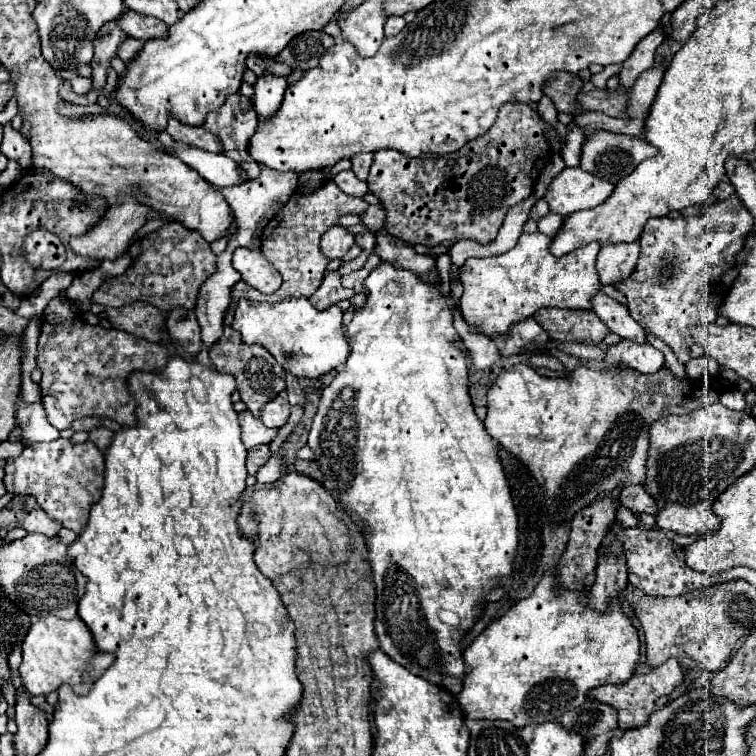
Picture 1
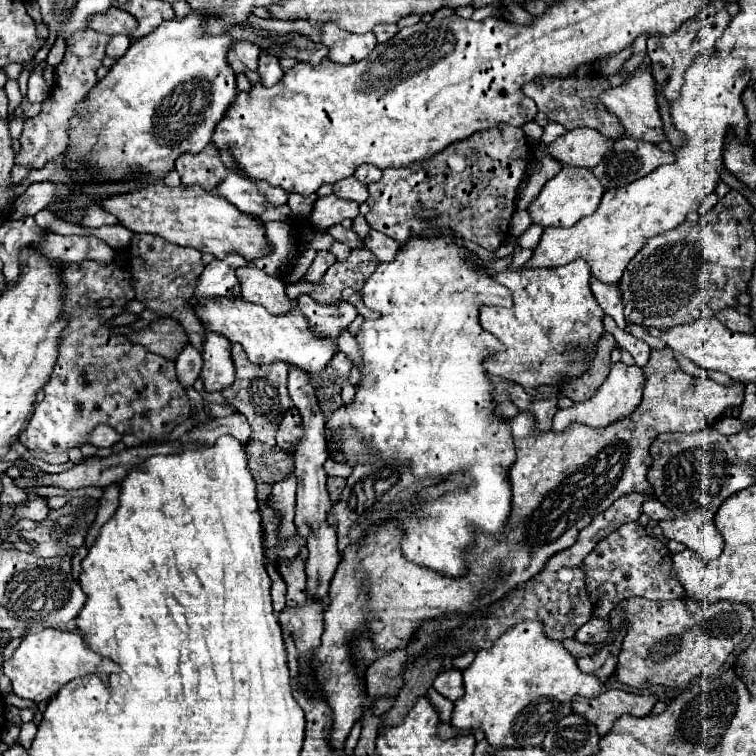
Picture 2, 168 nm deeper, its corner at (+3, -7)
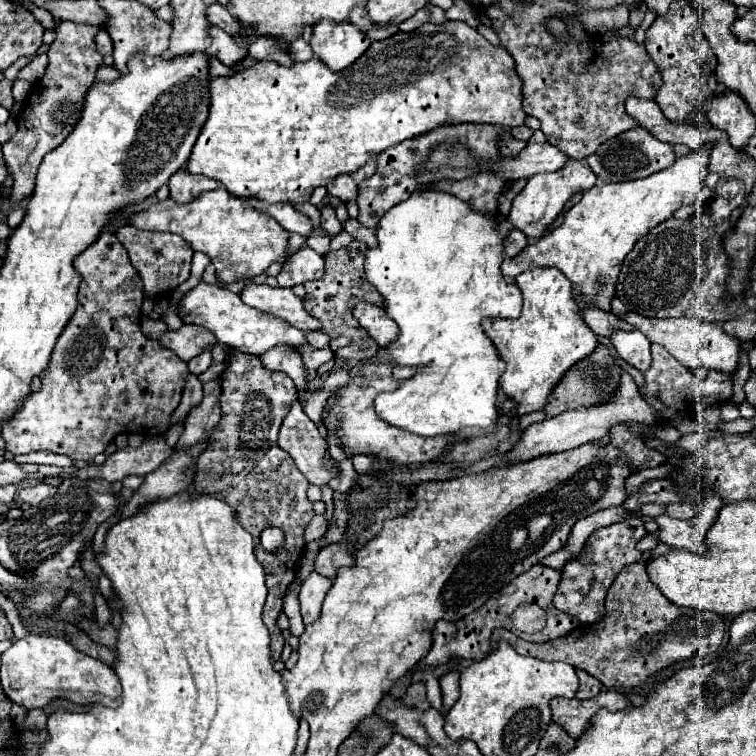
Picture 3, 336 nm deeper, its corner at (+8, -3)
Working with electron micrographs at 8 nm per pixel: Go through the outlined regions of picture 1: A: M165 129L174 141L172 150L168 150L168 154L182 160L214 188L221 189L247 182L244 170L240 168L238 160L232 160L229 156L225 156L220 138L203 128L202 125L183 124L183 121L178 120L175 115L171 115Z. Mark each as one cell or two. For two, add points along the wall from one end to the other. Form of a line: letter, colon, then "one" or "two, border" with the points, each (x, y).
A: two, border (173, 140), (181, 139), (206, 150), (222, 153)

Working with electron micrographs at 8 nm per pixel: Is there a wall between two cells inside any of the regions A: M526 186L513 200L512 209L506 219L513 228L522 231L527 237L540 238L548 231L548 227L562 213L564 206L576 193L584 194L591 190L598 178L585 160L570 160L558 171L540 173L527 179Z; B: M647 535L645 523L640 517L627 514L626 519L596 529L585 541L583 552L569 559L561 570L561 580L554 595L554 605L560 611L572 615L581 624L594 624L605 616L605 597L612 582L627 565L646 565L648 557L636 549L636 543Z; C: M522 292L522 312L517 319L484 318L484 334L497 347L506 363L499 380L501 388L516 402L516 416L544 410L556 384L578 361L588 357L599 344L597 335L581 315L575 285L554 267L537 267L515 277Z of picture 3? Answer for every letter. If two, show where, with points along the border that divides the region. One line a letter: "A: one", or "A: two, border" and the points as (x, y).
A: one
B: one
C: one

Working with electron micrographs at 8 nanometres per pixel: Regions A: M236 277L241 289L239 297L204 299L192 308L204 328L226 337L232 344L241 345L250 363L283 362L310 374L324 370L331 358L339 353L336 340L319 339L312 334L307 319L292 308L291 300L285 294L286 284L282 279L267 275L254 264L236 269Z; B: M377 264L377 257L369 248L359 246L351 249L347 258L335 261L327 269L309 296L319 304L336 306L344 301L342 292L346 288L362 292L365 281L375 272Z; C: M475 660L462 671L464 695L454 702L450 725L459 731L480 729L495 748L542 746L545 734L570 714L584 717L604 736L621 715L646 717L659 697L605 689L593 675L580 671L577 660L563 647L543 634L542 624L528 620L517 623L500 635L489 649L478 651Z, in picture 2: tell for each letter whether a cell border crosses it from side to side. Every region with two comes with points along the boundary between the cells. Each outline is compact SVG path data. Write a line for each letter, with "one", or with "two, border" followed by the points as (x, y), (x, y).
A: two, border (240, 296), (249, 302), (260, 304), (271, 314), (280, 315), (294, 310)
B: one
C: two, border (604, 689), (592, 697), (577, 695), (570, 702), (572, 713)

